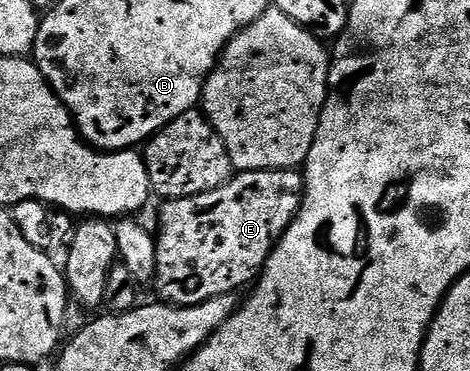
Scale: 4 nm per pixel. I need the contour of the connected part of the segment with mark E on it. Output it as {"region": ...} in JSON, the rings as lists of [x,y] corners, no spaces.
{"region":[[[298,169],[245,170],[221,188],[164,201],[155,238],[153,289],[164,303],[196,306],[222,294],[235,294],[242,286],[250,287],[301,203],[303,175]]]}

